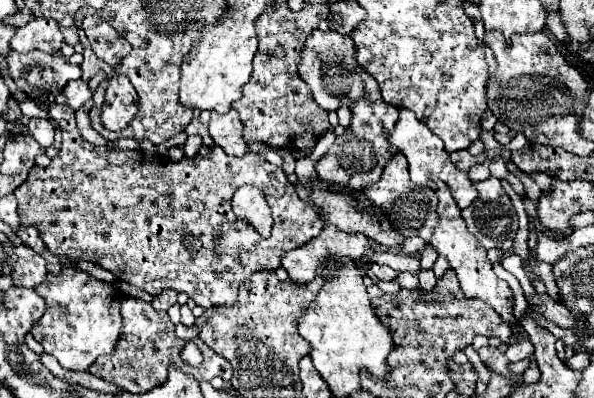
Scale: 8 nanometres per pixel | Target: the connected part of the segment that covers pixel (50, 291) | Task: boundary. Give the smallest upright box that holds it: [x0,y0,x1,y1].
[30,270,122,370]

